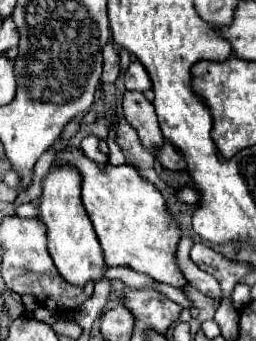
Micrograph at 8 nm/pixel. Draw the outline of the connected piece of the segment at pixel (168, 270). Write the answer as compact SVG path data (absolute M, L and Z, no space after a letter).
M77 149L59 151L55 163L69 163L81 171L83 205L95 227L105 263L127 265L137 273L145 273L151 279L167 283L171 287L183 289L189 285L181 269L177 267L177 243L181 239L181 227L177 219L169 213L165 197L151 181L139 175L133 165L107 165L105 171L101 171L91 159L87 159Z

